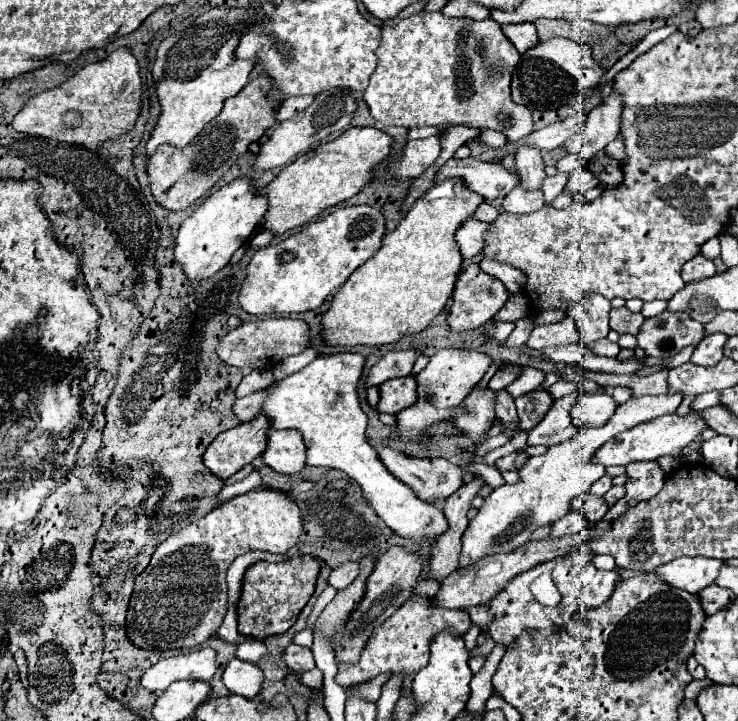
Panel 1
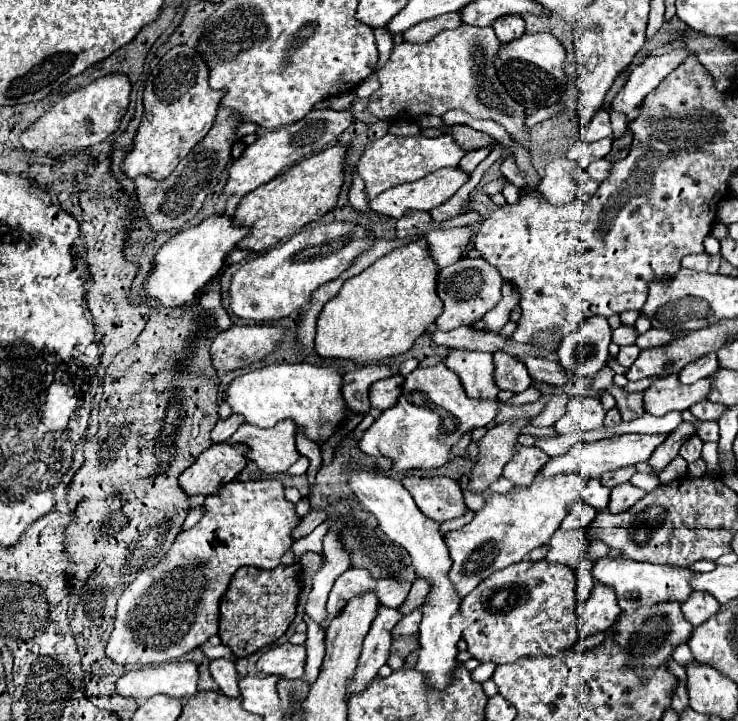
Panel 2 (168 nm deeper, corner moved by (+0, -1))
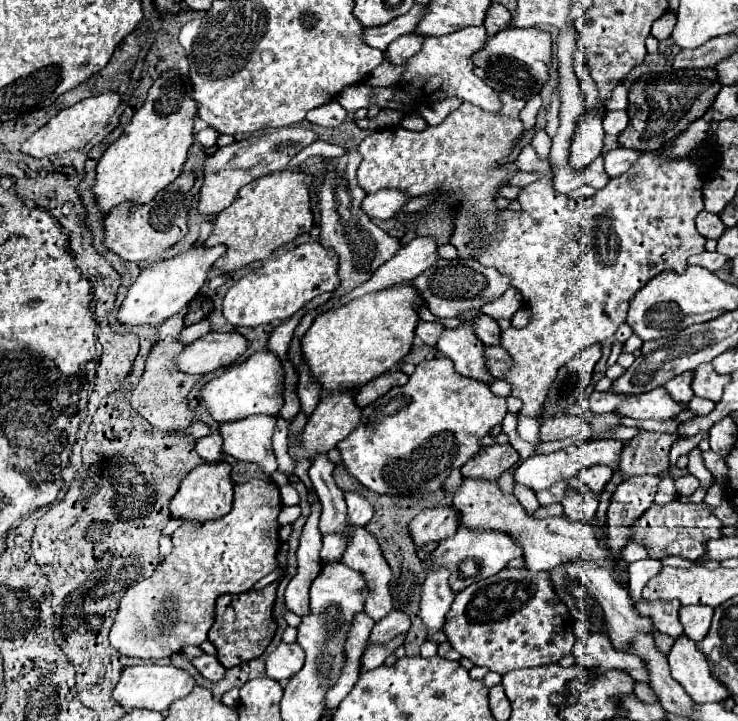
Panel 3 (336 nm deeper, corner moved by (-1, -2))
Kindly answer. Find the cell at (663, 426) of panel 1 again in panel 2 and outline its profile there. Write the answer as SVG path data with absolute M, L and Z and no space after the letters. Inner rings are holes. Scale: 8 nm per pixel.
M662 433L662 435L616 435L610 439L602 439L602 441L594 441L594 443L578 443L574 447L570 447L564 455L560 457L550 457L548 463L542 467L544 477L554 477L560 473L572 473L572 471L580 471L586 473L590 477L600 477L606 471L614 471L620 467L628 467L628 465L636 465L640 461L648 461L652 451L664 443L664 439L670 433Z

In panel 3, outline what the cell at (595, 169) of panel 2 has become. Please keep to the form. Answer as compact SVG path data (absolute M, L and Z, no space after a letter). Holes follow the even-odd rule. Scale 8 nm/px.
M613 148L609 152L605 152L605 172L615 178L615 176L621 176L625 174L635 162L637 162L637 156L639 152L635 150L629 150L629 148Z

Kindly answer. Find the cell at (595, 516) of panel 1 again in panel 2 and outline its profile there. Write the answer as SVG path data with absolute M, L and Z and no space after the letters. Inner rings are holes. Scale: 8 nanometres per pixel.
M598 479L588 481L588 485L582 491L582 499L592 505L596 511L604 511L608 507L608 499L610 499L610 489L602 487Z

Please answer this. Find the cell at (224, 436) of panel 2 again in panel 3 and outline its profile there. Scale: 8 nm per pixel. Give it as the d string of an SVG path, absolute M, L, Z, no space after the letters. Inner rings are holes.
M209 434L201 440L197 440L195 450L201 456L203 462L217 462L221 458L221 436L219 434Z

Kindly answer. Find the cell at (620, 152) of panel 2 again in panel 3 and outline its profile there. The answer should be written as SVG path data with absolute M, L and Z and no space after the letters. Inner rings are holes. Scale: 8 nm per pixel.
M703 68L703 70L671 70L671 72L659 72L659 74L643 74L629 88L629 108L627 108L629 126L619 136L619 146L631 148L631 150L637 150L637 152L659 150L665 142L671 142L681 132L685 132L691 122L699 120L709 110L709 106L715 102L715 96L717 96L719 90L721 90L721 84L717 82L715 68Z

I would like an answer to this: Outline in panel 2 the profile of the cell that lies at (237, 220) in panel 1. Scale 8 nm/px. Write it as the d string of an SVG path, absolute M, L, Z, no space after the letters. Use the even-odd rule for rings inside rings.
M210 215L198 225L192 225L172 239L168 239L156 253L156 265L144 283L144 295L156 299L164 307L178 307L194 299L196 291L202 289L218 271L222 271L228 253L236 243L248 235L248 227L236 225L232 215Z

